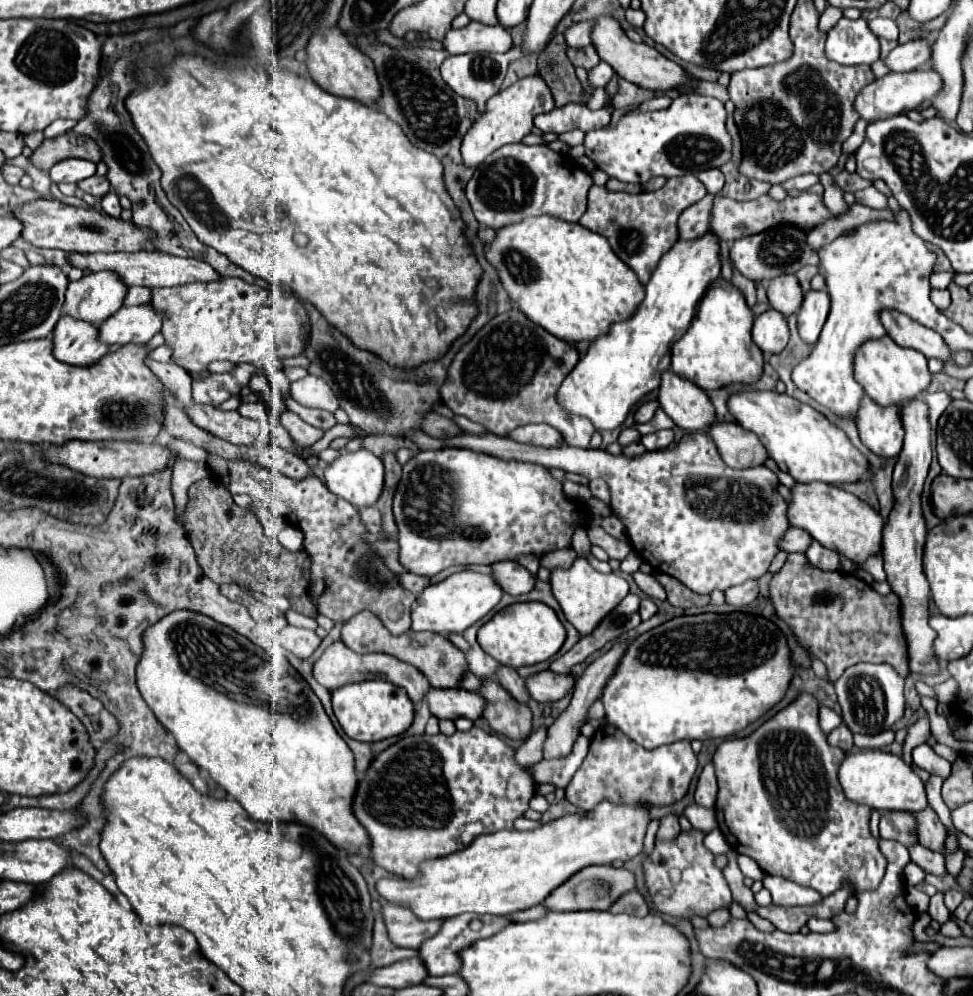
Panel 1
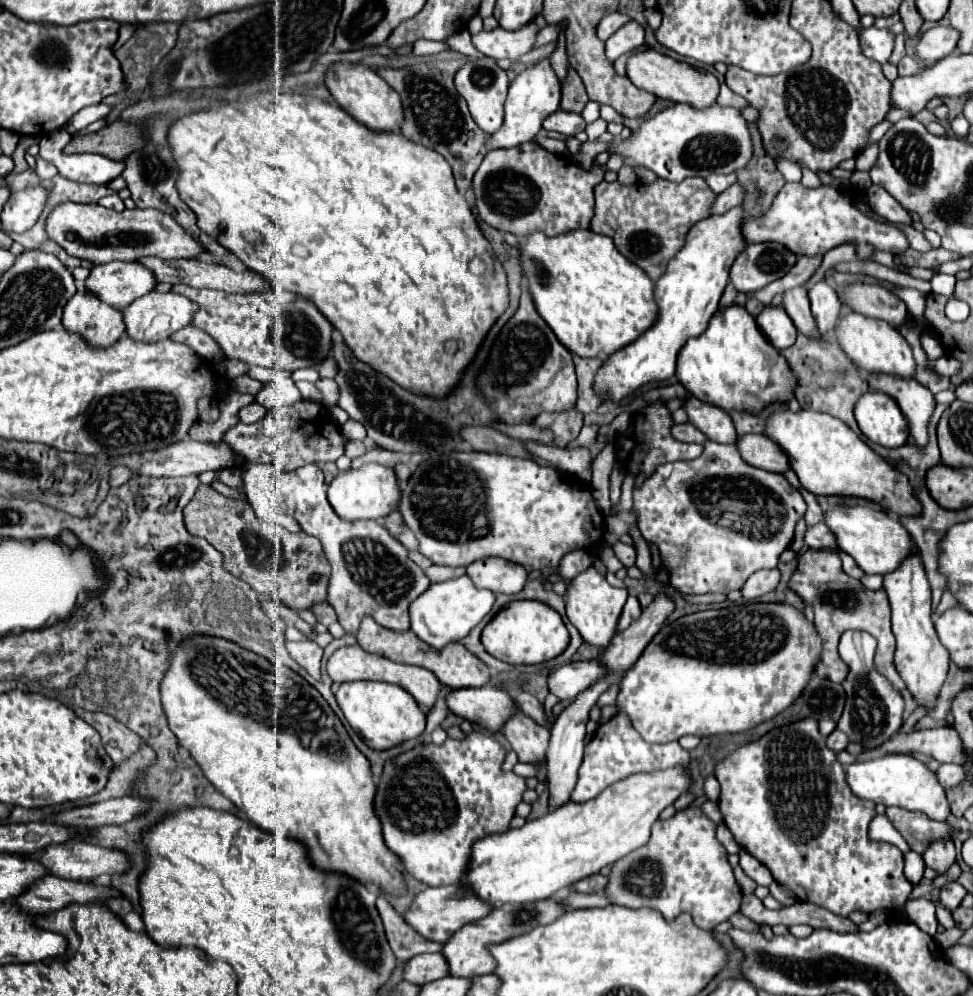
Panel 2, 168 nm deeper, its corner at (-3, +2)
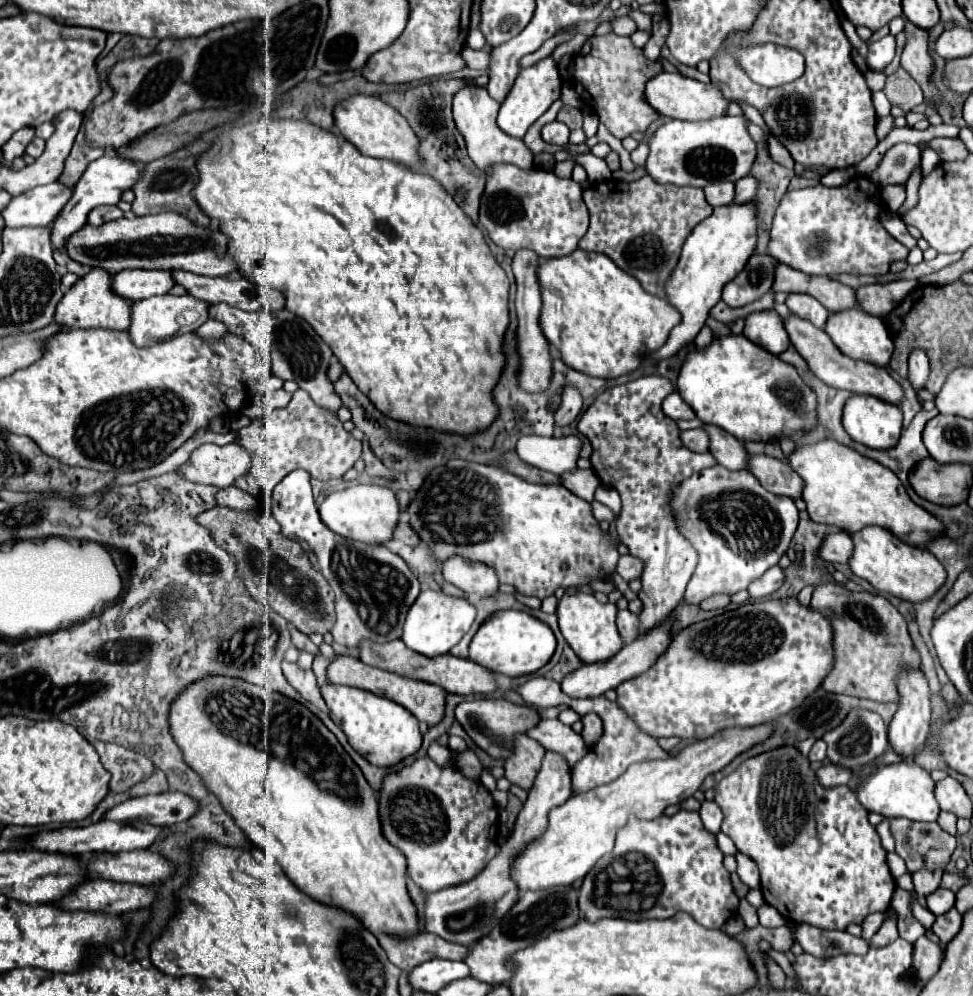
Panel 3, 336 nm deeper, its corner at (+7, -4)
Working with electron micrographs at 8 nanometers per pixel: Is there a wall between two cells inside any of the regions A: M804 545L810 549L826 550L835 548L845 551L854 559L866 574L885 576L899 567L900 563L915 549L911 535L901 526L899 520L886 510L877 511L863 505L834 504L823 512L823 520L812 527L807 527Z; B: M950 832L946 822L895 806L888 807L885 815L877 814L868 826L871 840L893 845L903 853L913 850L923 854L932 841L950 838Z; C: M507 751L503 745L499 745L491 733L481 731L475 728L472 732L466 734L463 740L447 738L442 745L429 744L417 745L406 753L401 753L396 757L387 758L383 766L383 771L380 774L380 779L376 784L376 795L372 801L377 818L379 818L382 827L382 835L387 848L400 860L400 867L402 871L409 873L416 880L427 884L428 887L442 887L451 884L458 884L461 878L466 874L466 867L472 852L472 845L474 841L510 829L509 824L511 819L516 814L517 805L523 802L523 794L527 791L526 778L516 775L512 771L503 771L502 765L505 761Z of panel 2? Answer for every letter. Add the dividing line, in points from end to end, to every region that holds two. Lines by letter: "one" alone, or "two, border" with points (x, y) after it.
A: two, border (822, 521), (834, 537), (836, 545)
B: two, border (886, 814), (886, 818), (910, 849)
C: one

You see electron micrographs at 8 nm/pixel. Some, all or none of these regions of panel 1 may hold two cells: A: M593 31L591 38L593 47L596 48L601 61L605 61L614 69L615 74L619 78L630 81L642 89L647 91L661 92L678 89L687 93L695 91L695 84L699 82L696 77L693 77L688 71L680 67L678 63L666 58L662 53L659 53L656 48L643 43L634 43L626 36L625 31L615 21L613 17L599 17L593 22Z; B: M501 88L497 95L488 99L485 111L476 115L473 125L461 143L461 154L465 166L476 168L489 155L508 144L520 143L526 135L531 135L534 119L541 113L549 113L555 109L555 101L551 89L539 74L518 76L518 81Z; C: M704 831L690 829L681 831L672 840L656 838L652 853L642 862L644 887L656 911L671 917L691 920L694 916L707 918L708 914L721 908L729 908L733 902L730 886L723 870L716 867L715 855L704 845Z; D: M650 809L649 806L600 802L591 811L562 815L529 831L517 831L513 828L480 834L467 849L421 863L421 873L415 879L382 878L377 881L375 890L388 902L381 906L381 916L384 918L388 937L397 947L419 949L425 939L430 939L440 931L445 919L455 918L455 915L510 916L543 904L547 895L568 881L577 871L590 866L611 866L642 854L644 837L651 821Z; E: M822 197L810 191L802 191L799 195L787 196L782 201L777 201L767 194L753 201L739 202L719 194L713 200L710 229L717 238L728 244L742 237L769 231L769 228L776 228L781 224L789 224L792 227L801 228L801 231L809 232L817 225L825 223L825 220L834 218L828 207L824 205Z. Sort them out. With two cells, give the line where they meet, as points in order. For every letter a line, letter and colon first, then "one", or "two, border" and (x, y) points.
A: one
B: one
C: one
D: two, border (388, 903), (392, 902), (406, 906), (419, 918), (425, 920), (429, 918), (444, 919)
E: one

